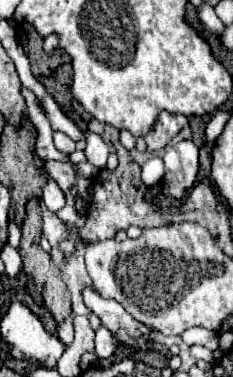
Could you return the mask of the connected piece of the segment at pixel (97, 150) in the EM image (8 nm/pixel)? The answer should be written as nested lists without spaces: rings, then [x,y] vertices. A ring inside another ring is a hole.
[[[86,130],[84,135],[86,135],[86,149],[84,149],[86,159],[88,159],[94,167],[104,169],[104,167],[106,167],[106,157],[108,157],[108,153],[110,153],[110,147],[104,143],[104,139],[102,139],[100,135],[96,135],[96,133],[92,133],[92,131]]]

